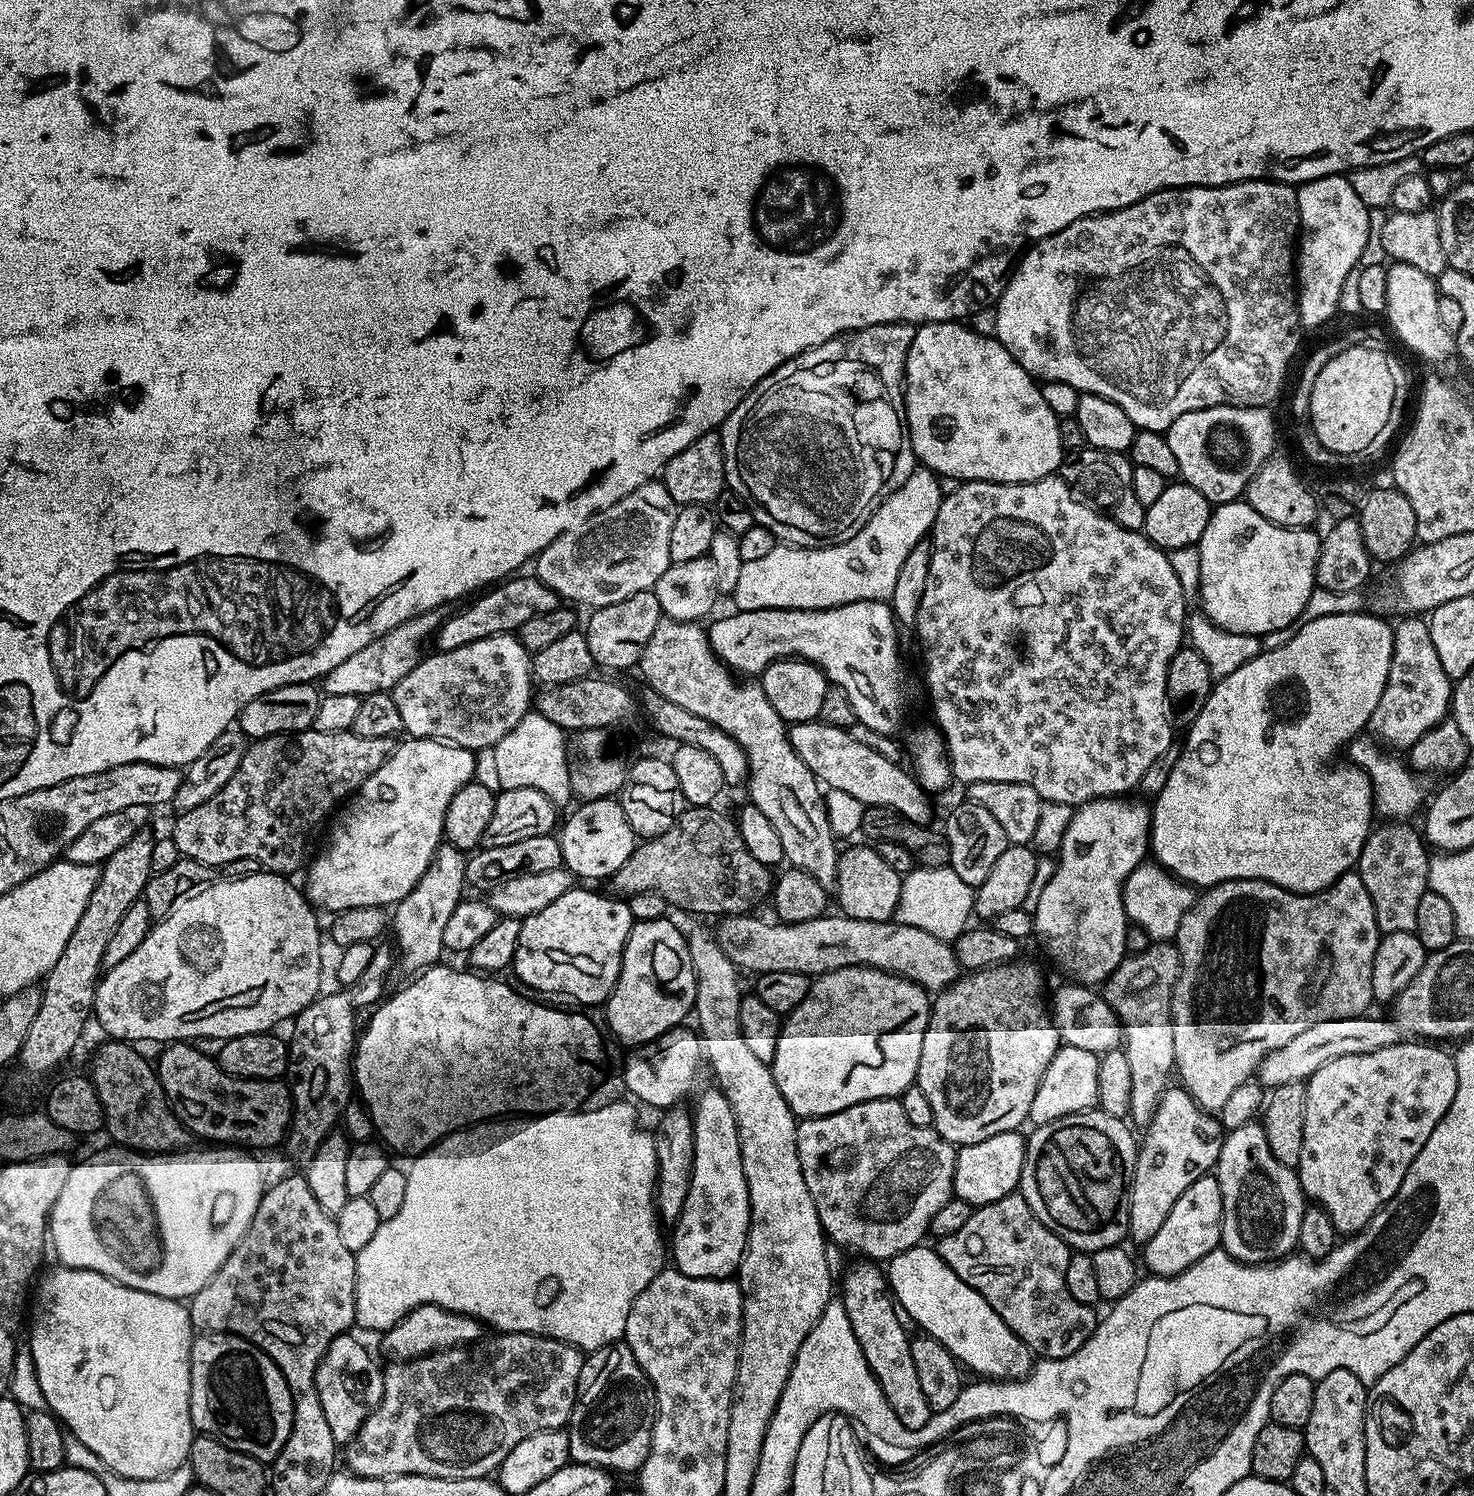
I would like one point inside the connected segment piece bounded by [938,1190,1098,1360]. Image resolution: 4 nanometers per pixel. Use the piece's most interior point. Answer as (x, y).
(1018, 1264)

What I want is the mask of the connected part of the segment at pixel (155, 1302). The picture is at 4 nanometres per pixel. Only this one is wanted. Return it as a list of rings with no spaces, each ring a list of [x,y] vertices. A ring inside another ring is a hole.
[[[56,1266],[56,1269],[44,1281],[42,1280],[39,1281],[40,1289],[38,1289],[39,1284],[35,1289],[34,1303],[30,1308],[32,1333],[26,1340],[26,1346],[31,1350],[34,1358],[34,1370],[38,1374],[38,1386],[42,1386],[47,1411],[64,1425],[71,1436],[78,1438],[78,1442],[94,1450],[94,1454],[102,1458],[105,1469],[116,1476],[135,1480],[153,1480],[169,1476],[171,1472],[181,1471],[188,1464],[188,1451],[194,1439],[190,1418],[190,1350],[194,1329],[187,1307],[181,1301],[162,1298],[158,1294],[146,1294],[142,1290],[134,1290],[130,1286],[118,1283],[117,1280],[111,1280],[102,1274],[81,1268]]]

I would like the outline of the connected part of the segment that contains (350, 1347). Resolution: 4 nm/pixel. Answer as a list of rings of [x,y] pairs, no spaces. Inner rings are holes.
[[[345,1334],[330,1342],[316,1371],[316,1385],[322,1411],[330,1425],[330,1434],[334,1434],[334,1442],[337,1446],[347,1446],[358,1430],[362,1430],[362,1424],[370,1418],[378,1402],[382,1402],[384,1368],[376,1365],[375,1358],[368,1353],[362,1341],[355,1340],[352,1334]]]

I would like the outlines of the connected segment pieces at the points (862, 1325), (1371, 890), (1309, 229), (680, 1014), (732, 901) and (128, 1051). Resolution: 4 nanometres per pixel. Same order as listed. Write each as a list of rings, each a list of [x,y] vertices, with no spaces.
[[[860,1262],[844,1276],[844,1297],[842,1303],[846,1310],[846,1318],[850,1318],[850,1326],[854,1330],[854,1338],[858,1338],[858,1346],[862,1346],[862,1354],[868,1363],[868,1369],[874,1374],[878,1386],[882,1386],[882,1394],[886,1394],[886,1402],[890,1402],[890,1410],[910,1430],[918,1430],[928,1424],[932,1417],[932,1407],[922,1394],[922,1385],[918,1382],[918,1373],[914,1370],[914,1358],[910,1358],[912,1340],[908,1336],[909,1329],[898,1320],[895,1314],[896,1301],[892,1289],[888,1286],[888,1277],[880,1272],[875,1263]]]
[[[1391,821],[1375,827],[1362,846],[1358,874],[1366,886],[1375,910],[1375,921],[1381,933],[1413,932],[1418,903],[1427,892],[1430,852],[1421,831],[1407,821]]]
[[[1323,176],[1317,180],[1308,180],[1296,188],[1298,210],[1300,211],[1300,231],[1298,233],[1298,251],[1294,257],[1294,271],[1298,285],[1296,305],[1300,311],[1300,323],[1305,329],[1320,328],[1332,315],[1337,315],[1343,282],[1350,270],[1358,267],[1368,236],[1368,207],[1354,194],[1348,176]]]
[[[661,918],[659,920],[637,920],[632,925],[628,941],[624,944],[624,957],[620,963],[620,976],[616,979],[616,985],[612,987],[612,994],[606,1001],[606,1009],[608,1008],[608,1028],[621,1040],[622,1043],[628,1044],[627,1046],[639,1046],[650,1042],[654,1038],[658,1038],[662,1034],[666,1034],[672,1028],[679,1028],[685,1023],[684,1020],[689,1019],[690,1013],[696,1006],[696,975],[692,969],[692,959],[690,958],[690,950],[688,949],[688,942],[685,933],[679,932],[674,925],[668,921],[668,918]]]
[[[685,807],[666,834],[637,843],[630,858],[610,877],[615,891],[624,898],[639,892],[656,892],[673,909],[685,908],[715,918],[742,916],[751,913],[755,904],[763,900],[765,903],[774,887],[773,869],[746,850],[735,819],[723,816],[718,809]]]
[[[109,1039],[92,1056],[90,1079],[104,1111],[103,1127],[108,1128],[117,1145],[134,1152],[156,1154],[156,1116],[173,1112],[167,1094],[162,1090],[157,1069],[148,1065],[131,1043]]]

